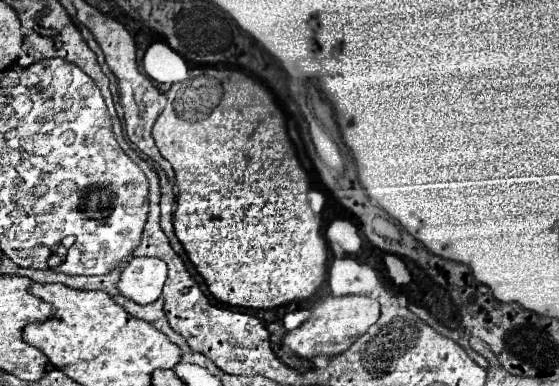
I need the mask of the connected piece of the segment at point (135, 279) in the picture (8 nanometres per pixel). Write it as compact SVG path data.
M132 257L124 267L118 291L140 305L148 305L156 301L162 293L162 285L166 281L166 263L156 257Z

